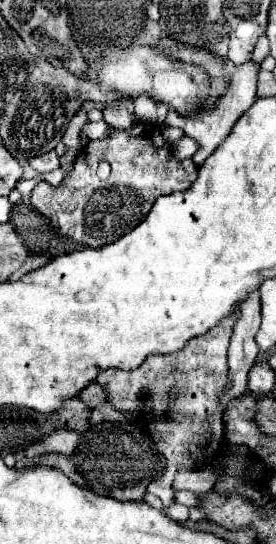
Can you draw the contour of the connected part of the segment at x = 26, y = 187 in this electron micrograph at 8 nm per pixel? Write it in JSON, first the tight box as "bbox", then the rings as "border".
{"bbox":[16,174,43,203],"border":[[[39,174],[34,179],[22,180],[18,182],[18,184],[16,185],[16,188],[21,192],[22,200],[24,202],[27,202],[27,203],[29,202],[32,190],[40,181],[42,181],[42,179],[43,179],[42,174]]]}

